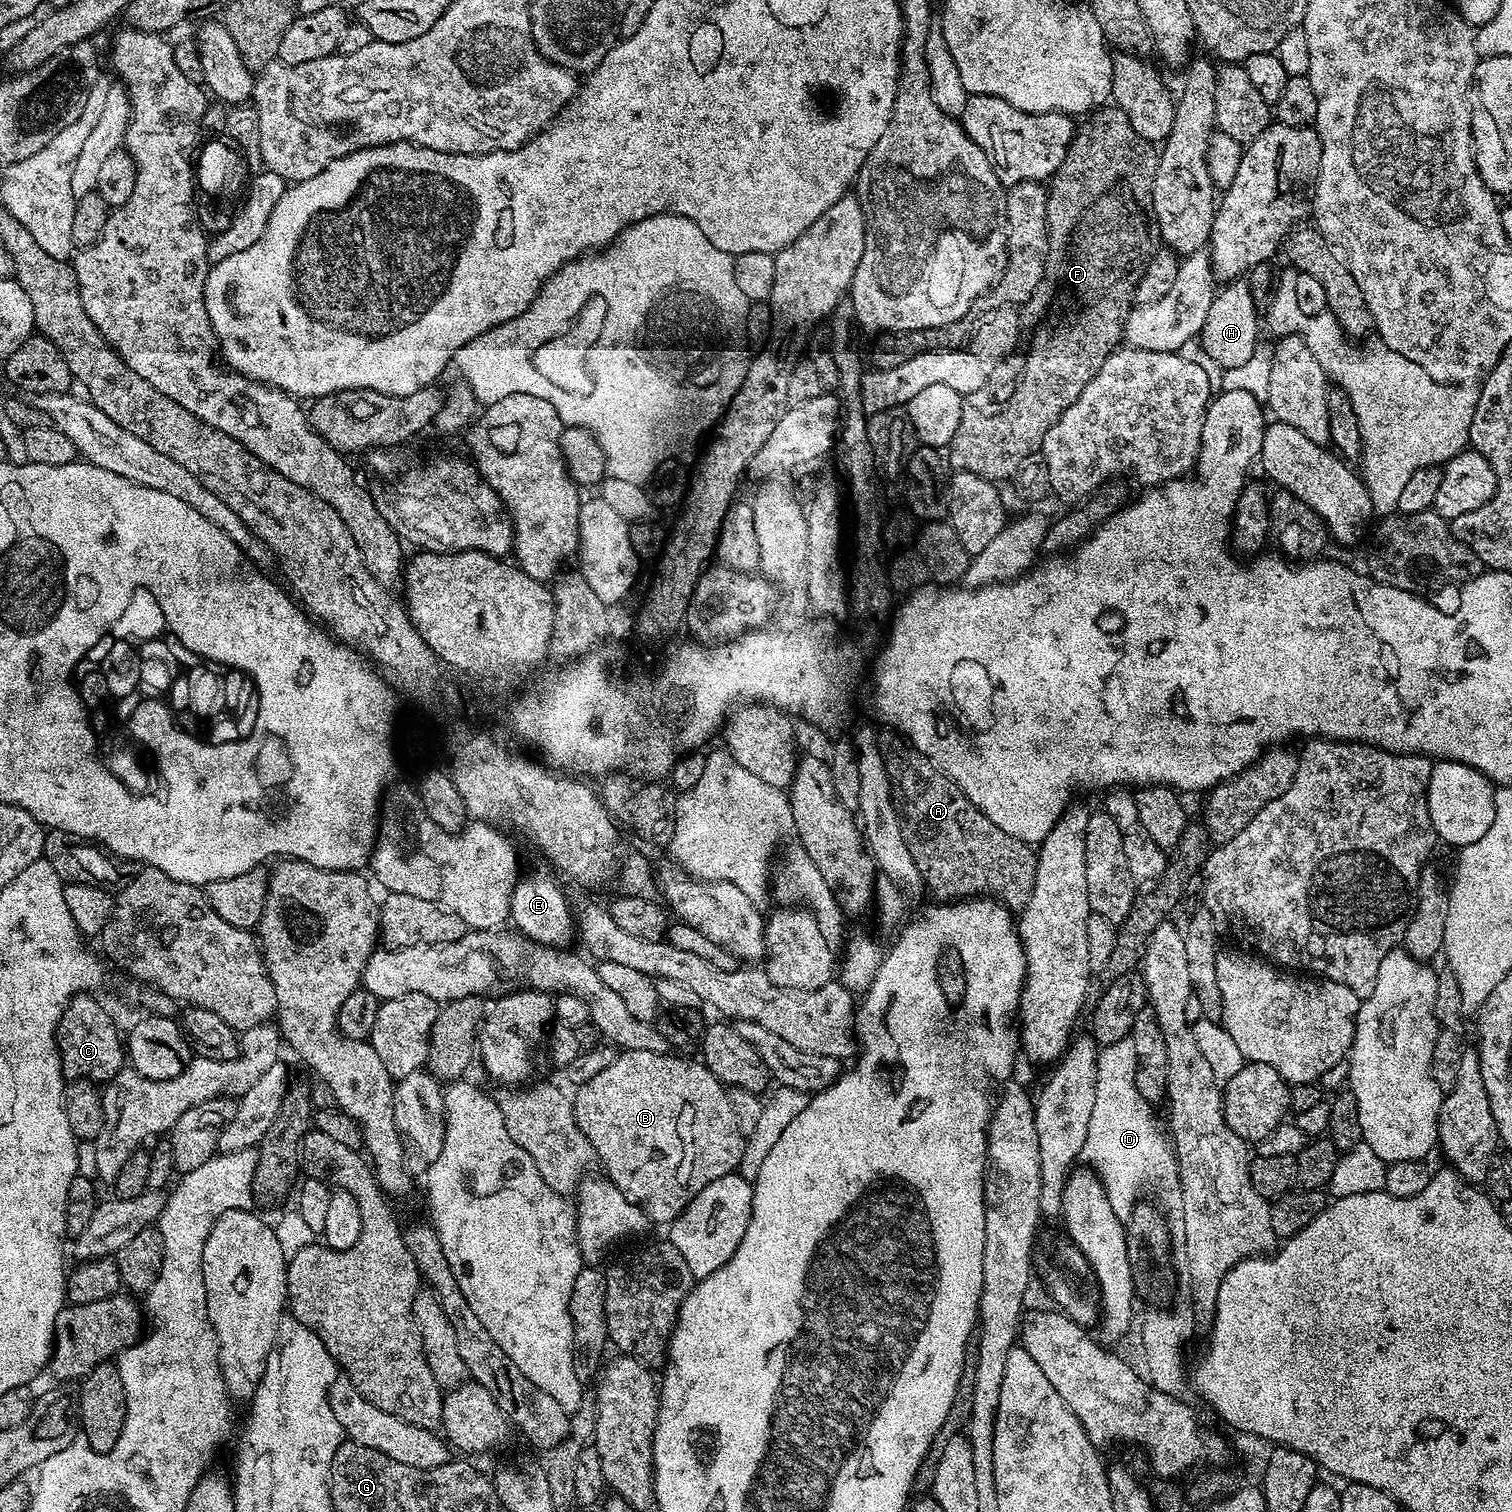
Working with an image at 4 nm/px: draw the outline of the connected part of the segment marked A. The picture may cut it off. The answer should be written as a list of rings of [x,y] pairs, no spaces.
[[[912,745],[902,746],[885,747],[882,755],[892,783],[892,798],[900,814],[902,838],[906,838],[906,846],[910,846],[910,858],[914,858],[914,866],[918,866],[923,887],[929,888],[940,902],[959,902],[987,894],[1009,909],[1023,909],[1034,890],[1036,852],[1033,845],[1022,843],[1006,834],[1006,830],[998,830],[998,826],[994,826],[994,822],[990,822],[990,818],[986,818],[986,814],[982,814],[966,794],[962,794],[960,787],[945,772]]]

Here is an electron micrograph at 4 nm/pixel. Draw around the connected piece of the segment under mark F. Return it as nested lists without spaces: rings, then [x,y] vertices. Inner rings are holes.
[[[1101,106],[1085,120],[1088,121],[1077,127],[1076,136],[1066,150],[1066,158],[1062,158],[1062,166],[1058,166],[1055,176],[1051,177],[1048,188],[1048,265],[1044,268],[1042,282],[1027,302],[1027,307],[1036,311],[1036,329],[1033,330],[1029,340],[1027,337],[1022,350],[1017,350],[999,361],[993,367],[996,368],[993,372],[991,369],[990,375],[985,379],[980,390],[964,396],[962,422],[958,422],[958,430],[954,434],[952,443],[946,448],[946,459],[956,472],[978,474],[993,482],[1011,481],[1022,466],[1022,462],[1026,462],[1026,458],[1036,456],[1040,452],[1042,442],[1046,438],[1046,430],[1050,430],[1050,426],[1054,426],[1054,422],[1058,422],[1058,418],[1062,418],[1062,410],[1066,410],[1066,406],[1070,406],[1070,402],[1074,402],[1074,398],[1078,398],[1078,394],[1082,394],[1082,390],[1086,390],[1086,382],[1090,382],[1090,378],[1094,374],[1098,374],[1098,370],[1102,370],[1102,362],[1106,362],[1108,355],[1116,351],[1121,343],[1128,311],[1134,306],[1138,282],[1142,278],[1150,258],[1156,249],[1161,247],[1160,231],[1154,214],[1154,170],[1158,155],[1157,145],[1153,141],[1142,138],[1142,134],[1138,134],[1138,130],[1134,130],[1134,126],[1130,126],[1130,118],[1126,118],[1126,114],[1122,114],[1122,110],[1118,107]]]

